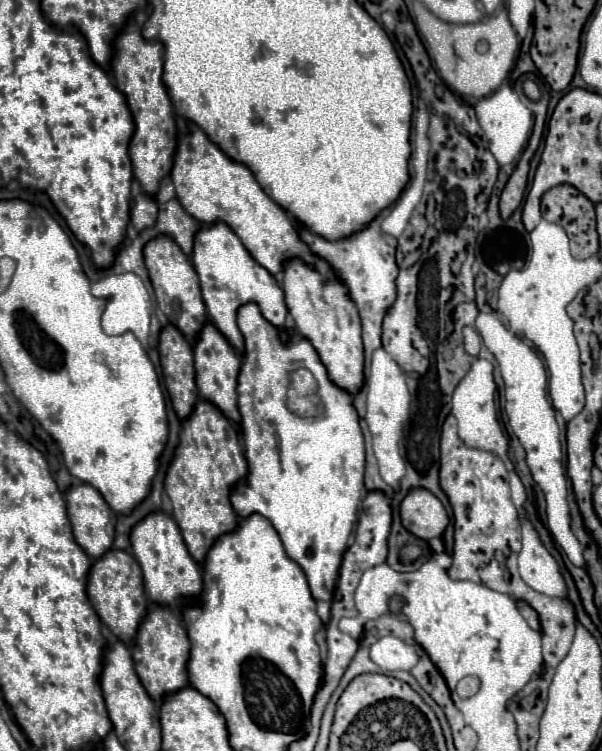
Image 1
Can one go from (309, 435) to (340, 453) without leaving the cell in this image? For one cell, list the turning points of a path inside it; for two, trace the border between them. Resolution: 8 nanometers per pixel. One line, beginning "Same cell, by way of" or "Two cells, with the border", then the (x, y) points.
Same cell, by way of (327, 440)

